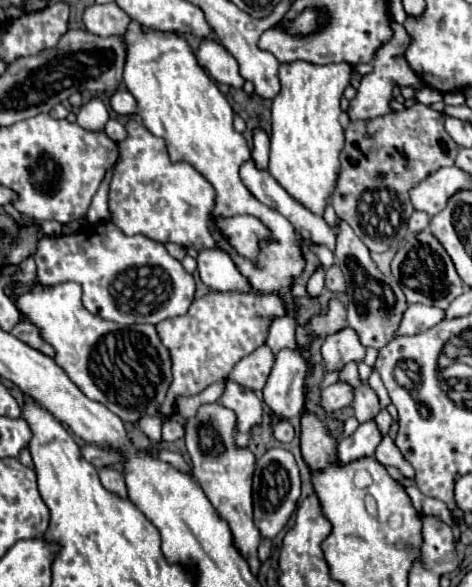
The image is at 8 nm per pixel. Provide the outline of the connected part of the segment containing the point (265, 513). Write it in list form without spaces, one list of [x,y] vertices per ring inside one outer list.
[[[269,449],[261,459],[257,459],[253,475],[253,521],[261,537],[273,539],[287,525],[291,513],[295,511],[299,495],[301,495],[299,469],[289,451]]]

